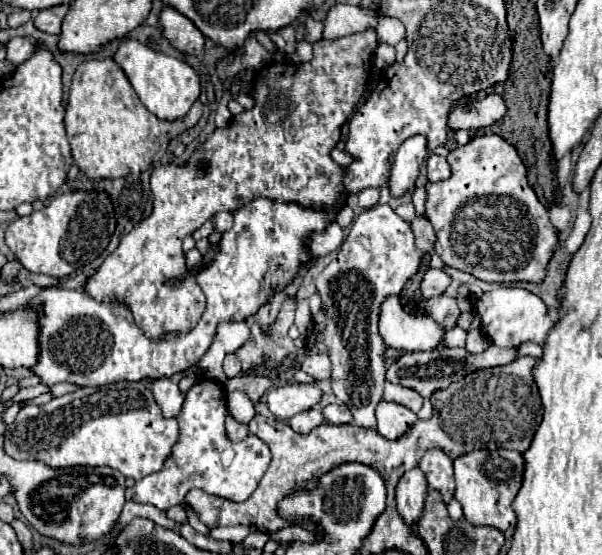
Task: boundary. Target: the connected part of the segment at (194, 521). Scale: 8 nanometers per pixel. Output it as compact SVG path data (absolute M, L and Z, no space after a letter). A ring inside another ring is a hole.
M184 504L184 510L186 510L186 516L188 516L188 524L196 530L196 532L200 532L200 534L210 534L210 528L208 526L204 526L200 520L198 520L198 514L188 506L188 504Z

